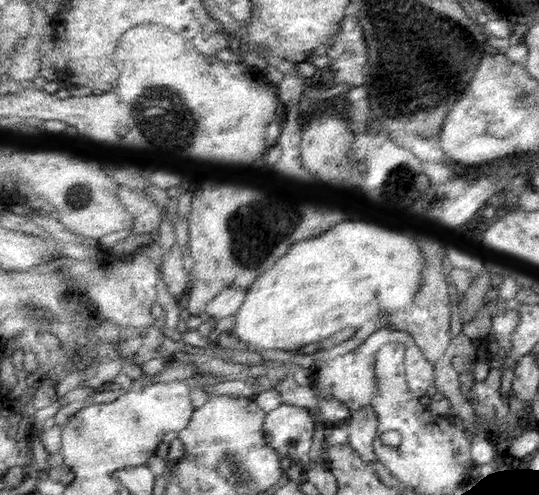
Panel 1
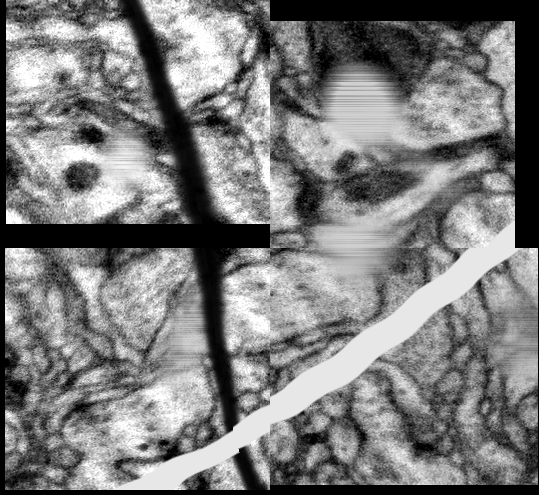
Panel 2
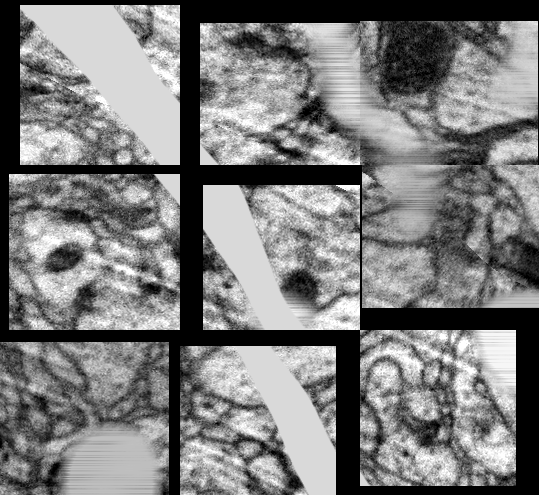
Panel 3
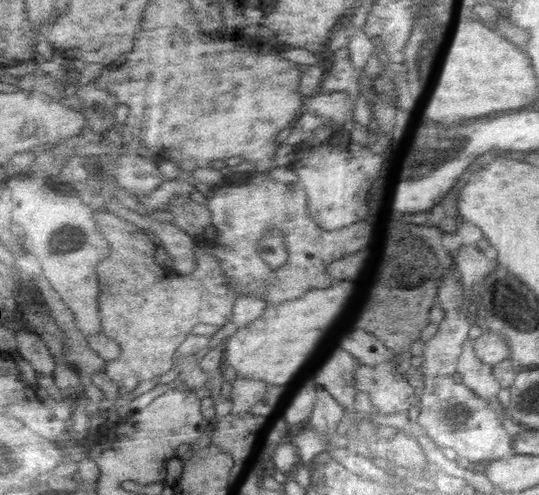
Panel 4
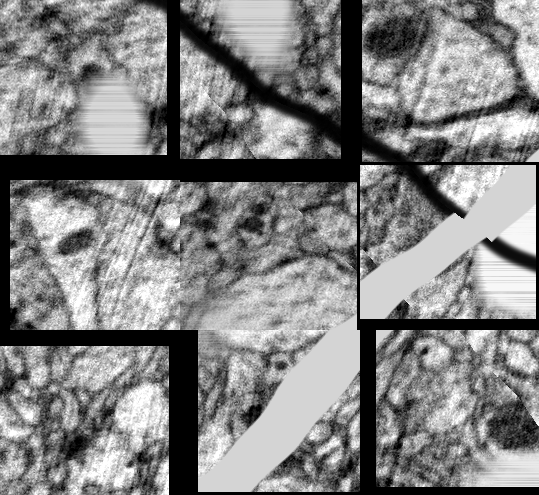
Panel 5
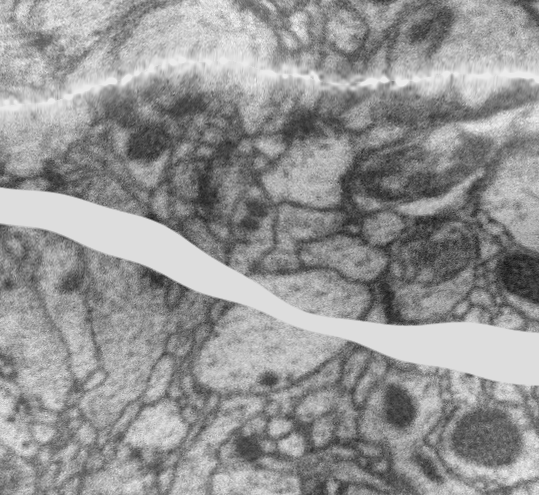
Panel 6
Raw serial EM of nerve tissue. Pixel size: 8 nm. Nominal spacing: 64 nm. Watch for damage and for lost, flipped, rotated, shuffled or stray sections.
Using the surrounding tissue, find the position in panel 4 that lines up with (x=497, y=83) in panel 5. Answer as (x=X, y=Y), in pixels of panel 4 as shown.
(x=515, y=83)

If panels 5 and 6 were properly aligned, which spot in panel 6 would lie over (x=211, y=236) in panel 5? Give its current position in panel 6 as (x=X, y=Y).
(x=209, y=230)

